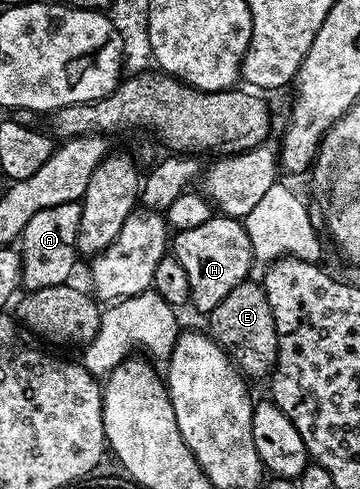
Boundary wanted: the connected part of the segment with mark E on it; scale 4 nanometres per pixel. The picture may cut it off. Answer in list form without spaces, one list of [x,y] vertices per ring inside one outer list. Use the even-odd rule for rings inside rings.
[[[249,278],[241,280],[240,284],[230,290],[230,294],[226,294],[226,298],[222,298],[222,302],[218,302],[210,314],[210,320],[211,335],[230,349],[245,377],[267,377],[273,371],[276,362],[276,327],[263,283]]]

